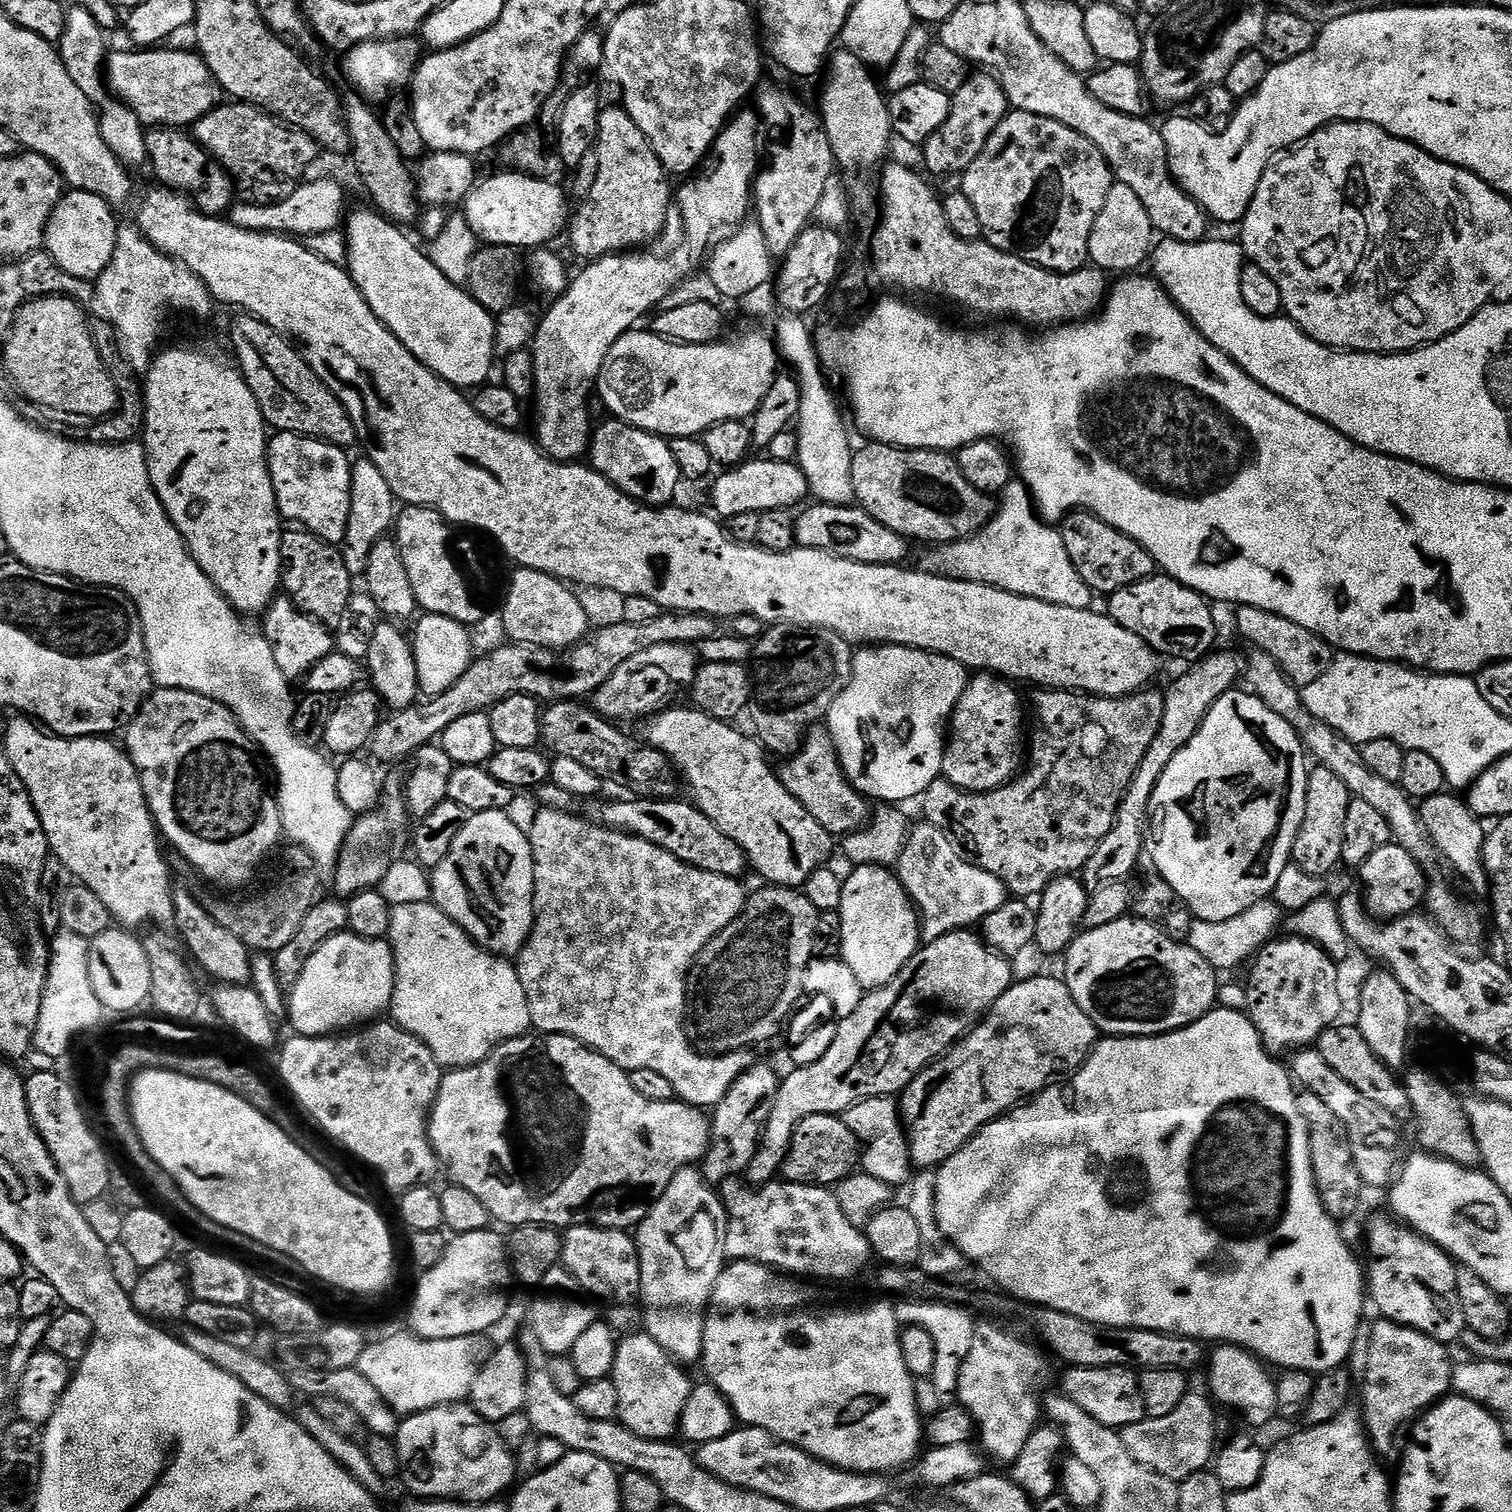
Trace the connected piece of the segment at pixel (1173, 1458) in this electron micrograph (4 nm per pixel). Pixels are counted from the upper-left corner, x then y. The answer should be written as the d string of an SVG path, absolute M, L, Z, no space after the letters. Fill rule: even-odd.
M1189 1390L1186 1398L1182 1398L1182 1402L1178 1402L1177 1408L1171 1414L1166 1414L1162 1418L1145 1418L1122 1429L1120 1437L1126 1450L1130 1450L1130 1458L1134 1458L1134 1462L1162 1474L1167 1480L1177 1482L1190 1478L1190 1474L1195 1472L1205 1471L1213 1463L1218 1451L1218 1443L1216 1444L1216 1410L1218 1408L1204 1392L1203 1394L1196 1390Z

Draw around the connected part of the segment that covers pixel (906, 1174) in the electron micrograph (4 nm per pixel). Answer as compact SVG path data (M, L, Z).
M869 1096L850 1106L842 1114L846 1126L854 1130L862 1145L862 1168L882 1182L899 1186L907 1185L914 1176L912 1152L908 1149L908 1138L904 1130L904 1121L897 1101L886 1096Z

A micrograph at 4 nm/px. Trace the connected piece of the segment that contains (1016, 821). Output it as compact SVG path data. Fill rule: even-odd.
M1040 690L1037 696L1030 700L1030 708L1036 711L1036 720L1040 723L1040 732L1031 733L1030 736L1030 763L1017 775L1016 779L1008 784L1003 784L1000 788L995 788L989 792L967 792L965 788L954 786L943 778L935 780L925 791L922 797L924 803L923 819L929 824L938 826L943 832L951 834L953 837L965 840L962 844L963 851L970 857L972 863L982 870L994 874L1007 886L1009 893L1016 898L1036 898L1041 892L1046 890L1046 886L1052 880L1057 880L1060 876L1071 876L1079 873L1087 860L1098 850L1102 838L1110 834L1110 830L1116 821L1116 815L1120 809L1122 798L1126 794L1138 766L1142 766L1142 758L1146 758L1146 750L1150 750L1150 742L1158 734L1162 726L1162 714L1164 713L1165 693L1145 690L1136 692L1132 696L1090 696L1073 692L1071 690Z

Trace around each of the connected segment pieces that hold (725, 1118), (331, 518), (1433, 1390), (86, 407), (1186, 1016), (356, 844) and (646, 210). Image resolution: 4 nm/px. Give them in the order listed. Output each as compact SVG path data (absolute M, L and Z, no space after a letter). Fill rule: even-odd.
M760 1062L753 1063L752 1067L747 1068L734 1082L734 1086L728 1091L726 1098L722 1098L722 1102L716 1105L710 1116L712 1143L702 1161L702 1171L705 1180L719 1182L729 1180L731 1176L740 1176L747 1173L750 1162L760 1145L760 1136L764 1132L766 1122L770 1118L770 1110L774 1106L774 1098L780 1089L780 1082L781 1077L779 1075L776 1076L775 1070L770 1065L760 1064Z
M276 432L268 442L268 469L281 517L337 546L344 543L350 518L352 464L348 455L345 449L315 436Z
M1380 1318L1377 1321L1372 1328L1372 1341L1368 1344L1368 1373L1364 1376L1362 1423L1373 1449L1383 1454L1404 1427L1407 1429L1433 1404L1453 1391L1454 1359L1448 1353L1451 1352L1449 1345L1394 1320Z
M43 296L23 304L12 323L12 333L2 346L4 368L29 403L50 406L74 418L100 419L113 415L121 407L122 392L116 389L116 380L104 365L104 356L92 337L92 328L84 312L87 312L85 305L74 302L68 296Z
M1139 918L1081 931L1063 953L1062 979L1074 1002L1109 1037L1177 1032L1217 1007L1218 972L1187 942L1176 940L1153 921Z
M392 780L382 788L383 799L372 809L357 815L352 822L352 829L344 839L340 856L336 860L332 884L336 887L335 895L351 898L360 892L376 890L381 887L389 868L399 864L410 852L410 804L403 795L402 784ZM400 792L400 796L398 795Z
M622 106L601 107L598 138L594 145L596 177L588 197L571 213L572 248L584 258L624 254L652 246L664 232L668 215L674 212L674 188L668 185L669 173L638 130L634 118Z

